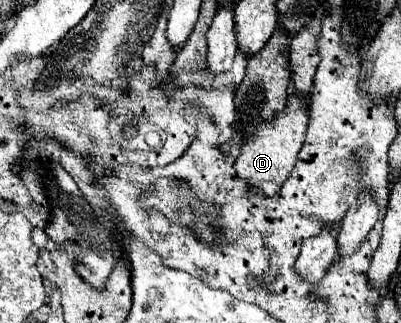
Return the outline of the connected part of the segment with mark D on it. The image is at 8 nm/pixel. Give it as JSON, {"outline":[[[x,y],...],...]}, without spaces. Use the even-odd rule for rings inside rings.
{"outline":[[[289,95],[287,105],[277,115],[277,119],[269,123],[261,123],[255,137],[243,141],[241,155],[235,161],[237,177],[243,183],[249,183],[249,187],[261,189],[265,197],[277,195],[283,181],[291,175],[291,169],[297,161],[297,153],[305,141],[305,131],[307,131],[307,103],[301,103],[293,95]]]}

